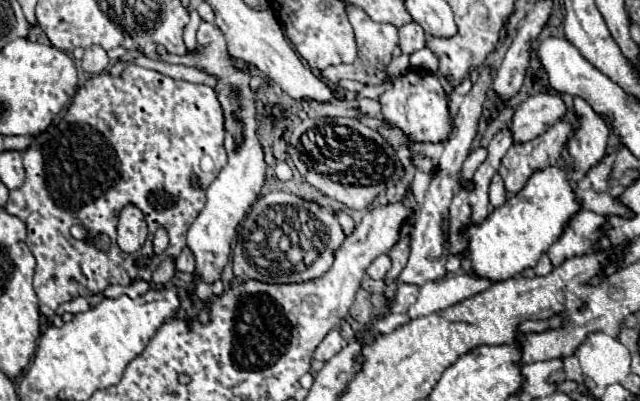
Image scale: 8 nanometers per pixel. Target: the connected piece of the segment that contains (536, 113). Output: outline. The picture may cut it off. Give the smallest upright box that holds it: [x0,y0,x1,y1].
[510,94,566,144]

